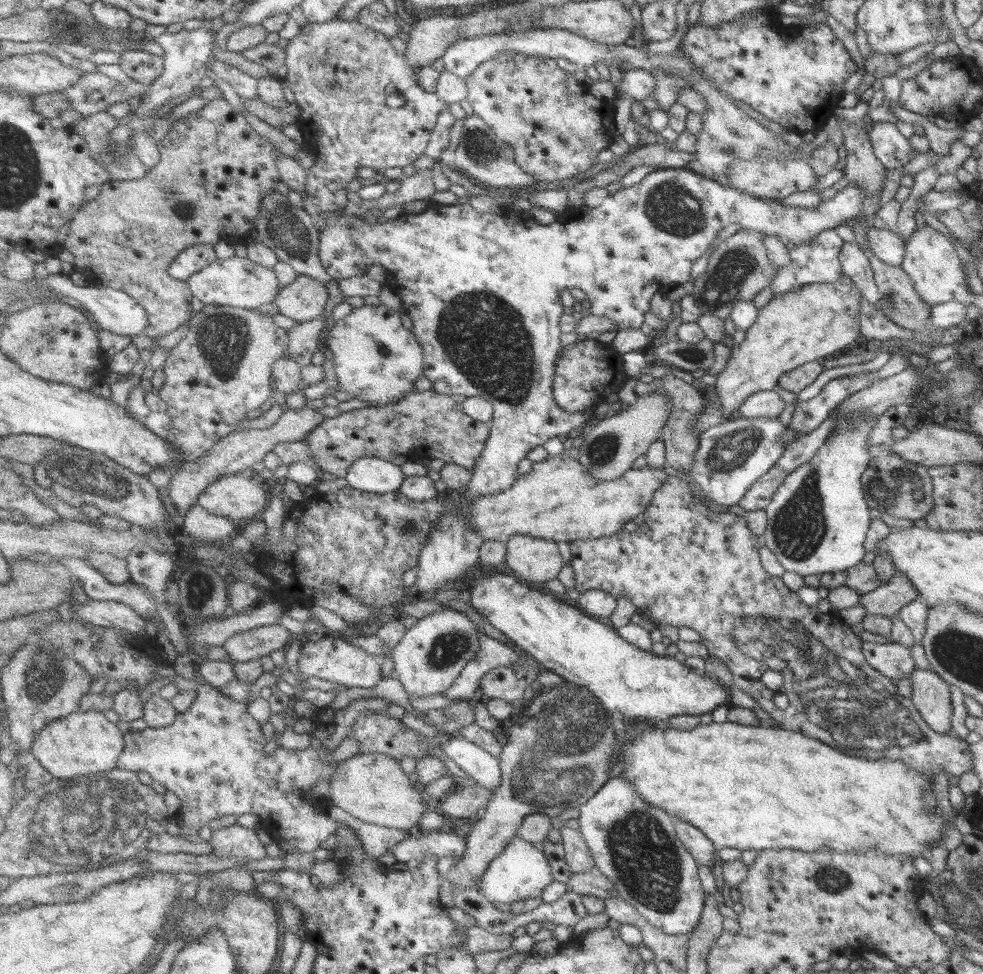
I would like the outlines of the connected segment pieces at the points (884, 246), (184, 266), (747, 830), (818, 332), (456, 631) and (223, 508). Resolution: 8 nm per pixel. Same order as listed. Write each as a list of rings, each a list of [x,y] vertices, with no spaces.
[[[872,227],[867,230],[868,249],[876,258],[891,267],[900,267],[904,260],[904,239],[888,229]]]
[[[200,244],[184,250],[171,266],[170,274],[181,281],[191,280],[195,274],[218,260],[218,252],[214,247],[210,244]]]
[[[712,722],[711,724],[700,724],[694,727],[692,731],[670,728],[669,725],[665,725],[664,730],[659,730],[657,726],[654,726],[649,731],[644,731],[640,738],[635,738],[632,743],[626,744],[626,758],[628,758],[626,778],[630,778],[630,782],[634,782],[634,786],[638,786],[638,790],[642,790],[642,796],[650,798],[650,802],[654,802],[654,806],[662,806],[662,808],[670,810],[670,814],[692,822],[696,828],[702,830],[718,850],[726,847],[738,848],[741,851],[792,849],[812,853],[826,848],[838,852],[860,853],[874,848],[890,856],[909,854],[915,858],[922,857],[922,849],[926,848],[927,844],[942,842],[943,810],[938,806],[935,811],[929,813],[923,801],[923,792],[927,788],[933,789],[933,777],[918,774],[918,771],[909,769],[901,760],[896,760],[891,756],[878,759],[855,757],[854,755],[842,754],[842,751],[828,746],[825,742],[808,738],[804,734],[790,730],[782,730],[776,727],[745,726],[736,722]]]
[[[842,273],[835,282],[805,284],[772,297],[759,310],[755,323],[745,330],[744,340],[731,349],[726,367],[716,376],[714,387],[717,396],[716,399],[705,400],[705,407],[695,421],[697,433],[730,418],[741,408],[742,402],[755,393],[774,391],[781,374],[805,362],[838,355],[848,344],[852,344],[861,336],[861,296],[864,297],[854,281]]]
[[[442,610],[420,619],[408,630],[391,656],[395,662],[395,676],[404,683],[410,696],[428,698],[434,694],[444,695],[457,684],[470,662],[483,651],[478,626],[465,613],[458,610]]]
[[[239,472],[221,476],[218,482],[210,484],[199,504],[212,514],[231,518],[242,529],[267,510],[268,494],[258,475]]]

